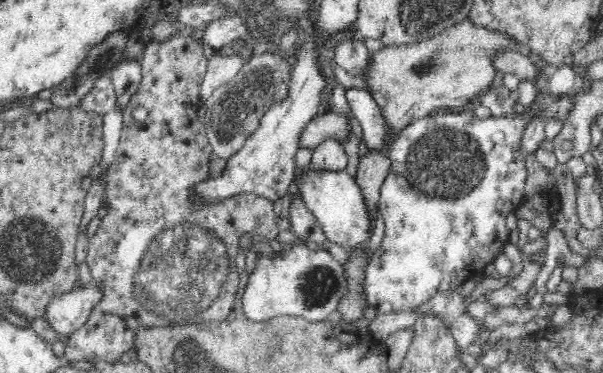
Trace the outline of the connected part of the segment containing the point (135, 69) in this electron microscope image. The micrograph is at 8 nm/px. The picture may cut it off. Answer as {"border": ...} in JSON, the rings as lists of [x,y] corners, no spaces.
{"border":[[[125,59],[117,63],[110,71],[109,78],[114,91],[117,92],[116,106],[124,109],[131,95],[139,88],[142,74],[141,62],[134,59]]]}

